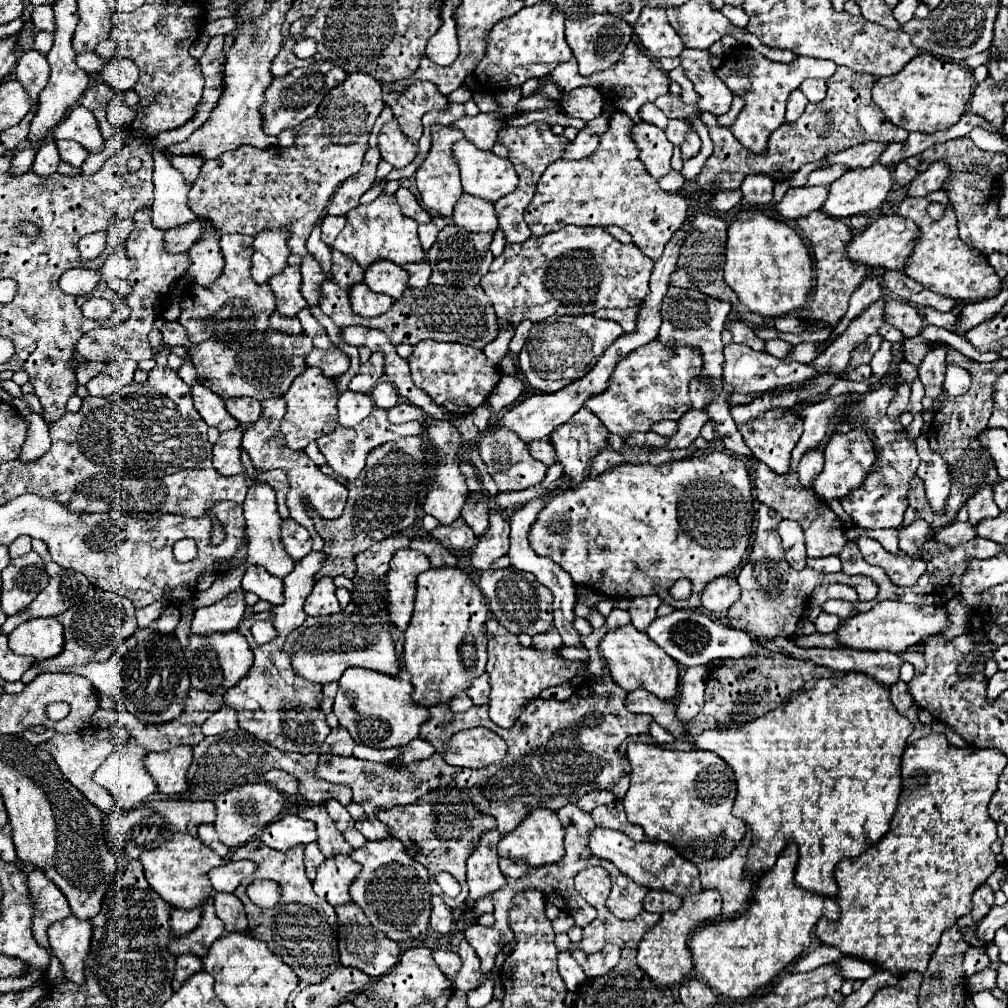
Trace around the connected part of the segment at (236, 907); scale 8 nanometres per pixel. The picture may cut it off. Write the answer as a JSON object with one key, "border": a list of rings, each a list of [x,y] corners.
{"border":[[[215,894],[215,914],[225,924],[227,932],[243,932],[247,928],[247,916],[243,904],[235,894]]]}

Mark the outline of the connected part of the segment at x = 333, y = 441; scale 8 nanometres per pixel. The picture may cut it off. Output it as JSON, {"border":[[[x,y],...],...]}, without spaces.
{"border":[[[373,408],[373,412],[363,420],[359,422],[355,428],[337,428],[335,432],[323,436],[317,440],[319,444],[319,450],[323,452],[323,456],[327,458],[327,464],[337,472],[341,474],[345,480],[353,480],[357,478],[357,474],[363,470],[365,466],[365,458],[367,454],[385,444],[385,442],[395,442],[397,438],[403,438],[403,436],[417,436],[423,432],[423,426],[419,422],[407,422],[407,424],[391,424],[387,420],[387,410],[381,410],[381,408]]]}

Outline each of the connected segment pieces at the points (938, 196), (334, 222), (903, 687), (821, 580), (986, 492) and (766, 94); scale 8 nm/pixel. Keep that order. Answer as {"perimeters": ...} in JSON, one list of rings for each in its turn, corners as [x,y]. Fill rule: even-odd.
{"perimeters":[[[[943,190],[929,194],[925,198],[907,198],[903,200],[903,204],[899,206],[899,216],[903,218],[911,218],[917,226],[921,226],[921,236],[917,240],[917,246],[913,250],[913,256],[907,260],[905,266],[905,274],[911,276],[913,280],[921,282],[925,288],[941,294],[941,296],[949,296],[949,298],[993,298],[999,294],[1001,282],[995,274],[995,270],[991,270],[987,256],[979,254],[977,250],[971,250],[959,236],[957,236],[957,218],[955,212],[951,210],[949,198]],[[913,202],[913,204],[909,204]],[[931,202],[939,202],[945,206],[943,218],[941,220],[931,220],[927,214],[927,206]]],[[[325,216],[325,220],[321,222],[321,240],[325,244],[333,244],[343,226],[345,226],[345,216]]],[[[901,680],[889,687],[890,698],[899,714],[911,718],[911,722],[917,722],[917,714],[919,714],[919,706],[915,704],[915,700],[911,698],[911,694],[907,692],[907,684]]],[[[763,504],[757,506],[757,528],[755,528],[751,554],[747,558],[747,564],[737,574],[737,582],[741,586],[741,598],[727,612],[727,618],[733,628],[753,632],[755,636],[765,636],[765,638],[785,636],[791,640],[795,636],[797,622],[803,618],[803,610],[807,608],[807,600],[815,586],[841,582],[841,584],[857,588],[859,600],[873,600],[877,596],[879,586],[863,574],[859,574],[859,576],[849,576],[845,572],[823,574],[823,572],[809,570],[809,568],[803,568],[799,572],[793,570],[785,562],[781,538],[777,534],[779,522],[781,522],[781,518],[773,508],[763,506]]],[[[983,486],[981,490],[977,490],[975,496],[967,500],[967,508],[969,508],[971,524],[979,524],[983,518],[995,518],[1001,512],[993,500],[991,486]]],[[[737,46],[717,68],[719,78],[727,84],[727,88],[735,94],[745,98],[745,108],[735,118],[731,132],[733,136],[747,146],[751,152],[759,154],[767,146],[769,134],[785,122],[785,102],[789,94],[799,88],[799,84],[807,78],[831,78],[837,66],[831,60],[817,60],[807,56],[795,56],[793,62],[773,62],[765,58],[761,52],[755,52],[747,46]]]]}

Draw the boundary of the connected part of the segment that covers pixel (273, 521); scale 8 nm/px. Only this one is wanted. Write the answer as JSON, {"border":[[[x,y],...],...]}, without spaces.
{"border":[[[255,482],[255,486],[251,486],[251,490],[247,492],[247,498],[243,502],[243,516],[245,516],[245,522],[247,522],[247,540],[249,540],[247,564],[257,562],[257,564],[265,566],[267,572],[275,574],[277,578],[285,578],[287,574],[291,574],[295,562],[291,560],[291,556],[283,548],[281,518],[279,518],[277,504],[275,504],[275,492],[267,484]]]}

